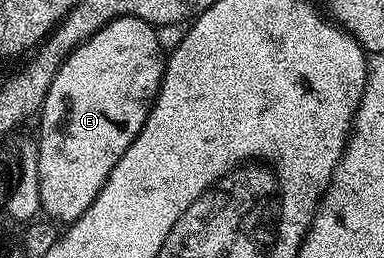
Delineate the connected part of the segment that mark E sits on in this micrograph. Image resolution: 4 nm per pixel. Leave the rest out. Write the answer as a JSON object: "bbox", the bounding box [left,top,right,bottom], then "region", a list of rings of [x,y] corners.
{"bbox":[37,18,165,224],"region":[[[114,18],[108,26],[103,26],[93,37],[82,42],[59,65],[37,118],[39,191],[44,215],[56,218],[62,224],[78,220],[101,192],[117,160],[125,156],[129,144],[133,144],[141,132],[147,114],[155,104],[155,97],[159,95],[159,85],[163,82],[165,51],[157,44],[155,31],[156,27],[150,22],[142,22],[139,18]]]}

